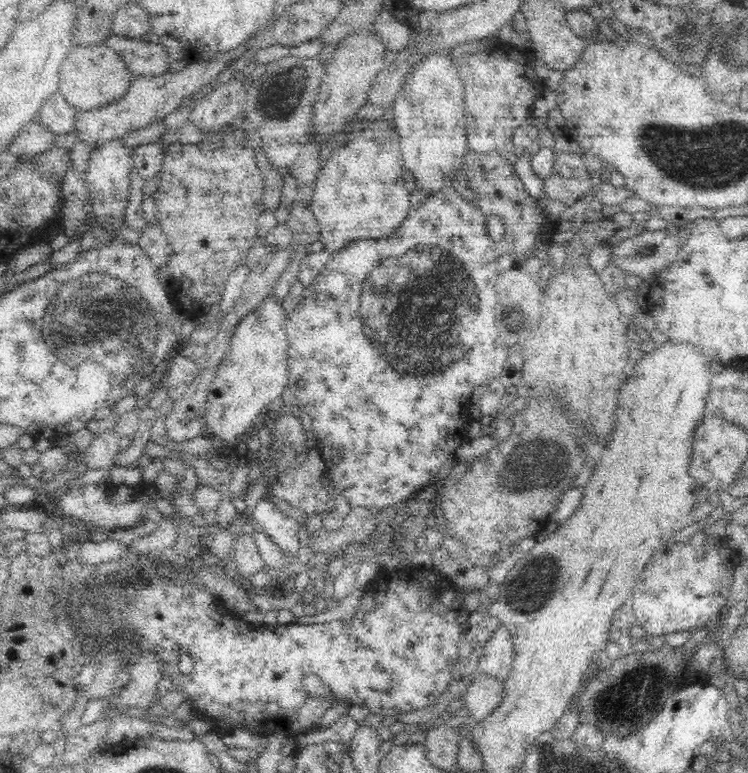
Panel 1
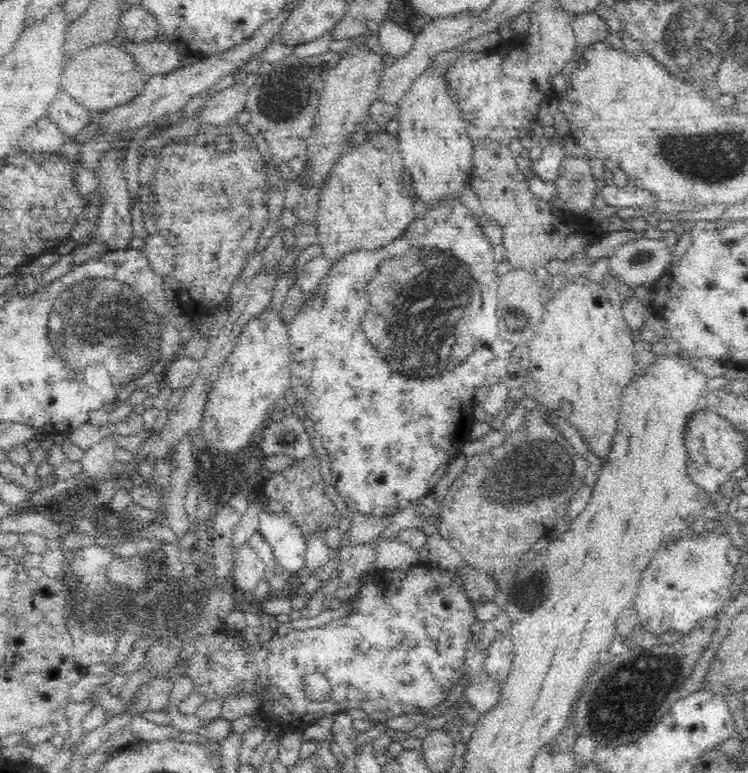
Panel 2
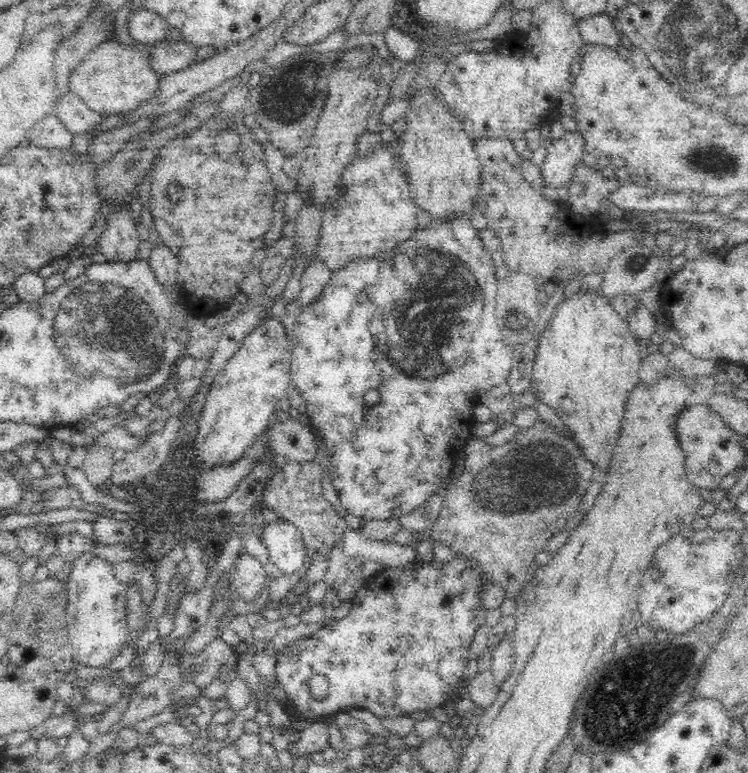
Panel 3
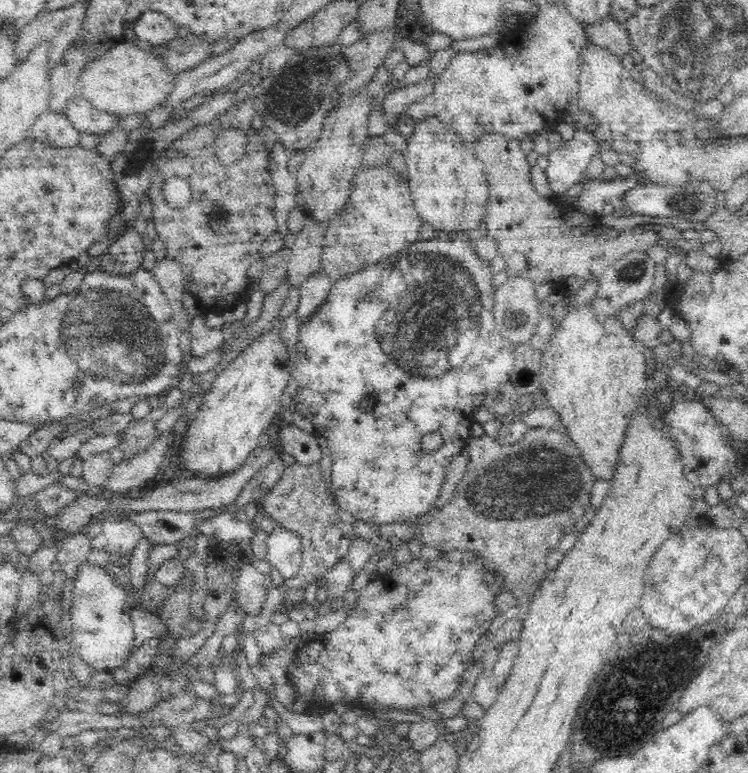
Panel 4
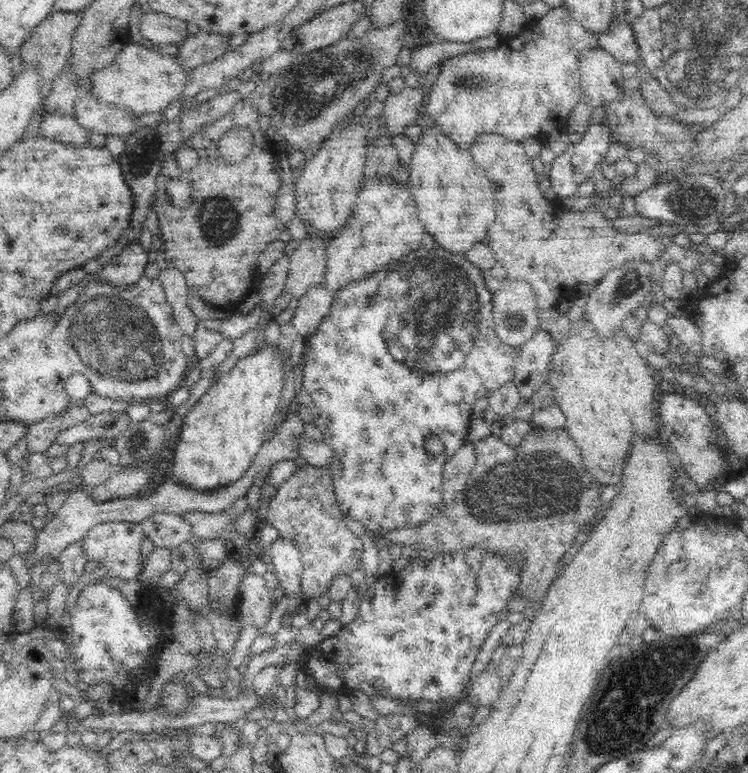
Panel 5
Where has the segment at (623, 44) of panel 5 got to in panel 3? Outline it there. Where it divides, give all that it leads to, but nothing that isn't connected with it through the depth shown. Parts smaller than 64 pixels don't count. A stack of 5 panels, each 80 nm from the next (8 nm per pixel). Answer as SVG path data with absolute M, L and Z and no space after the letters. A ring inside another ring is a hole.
M605 12L575 20L580 30L580 37L585 44L598 44L616 49L623 40L622 32L613 23L613 18Z

